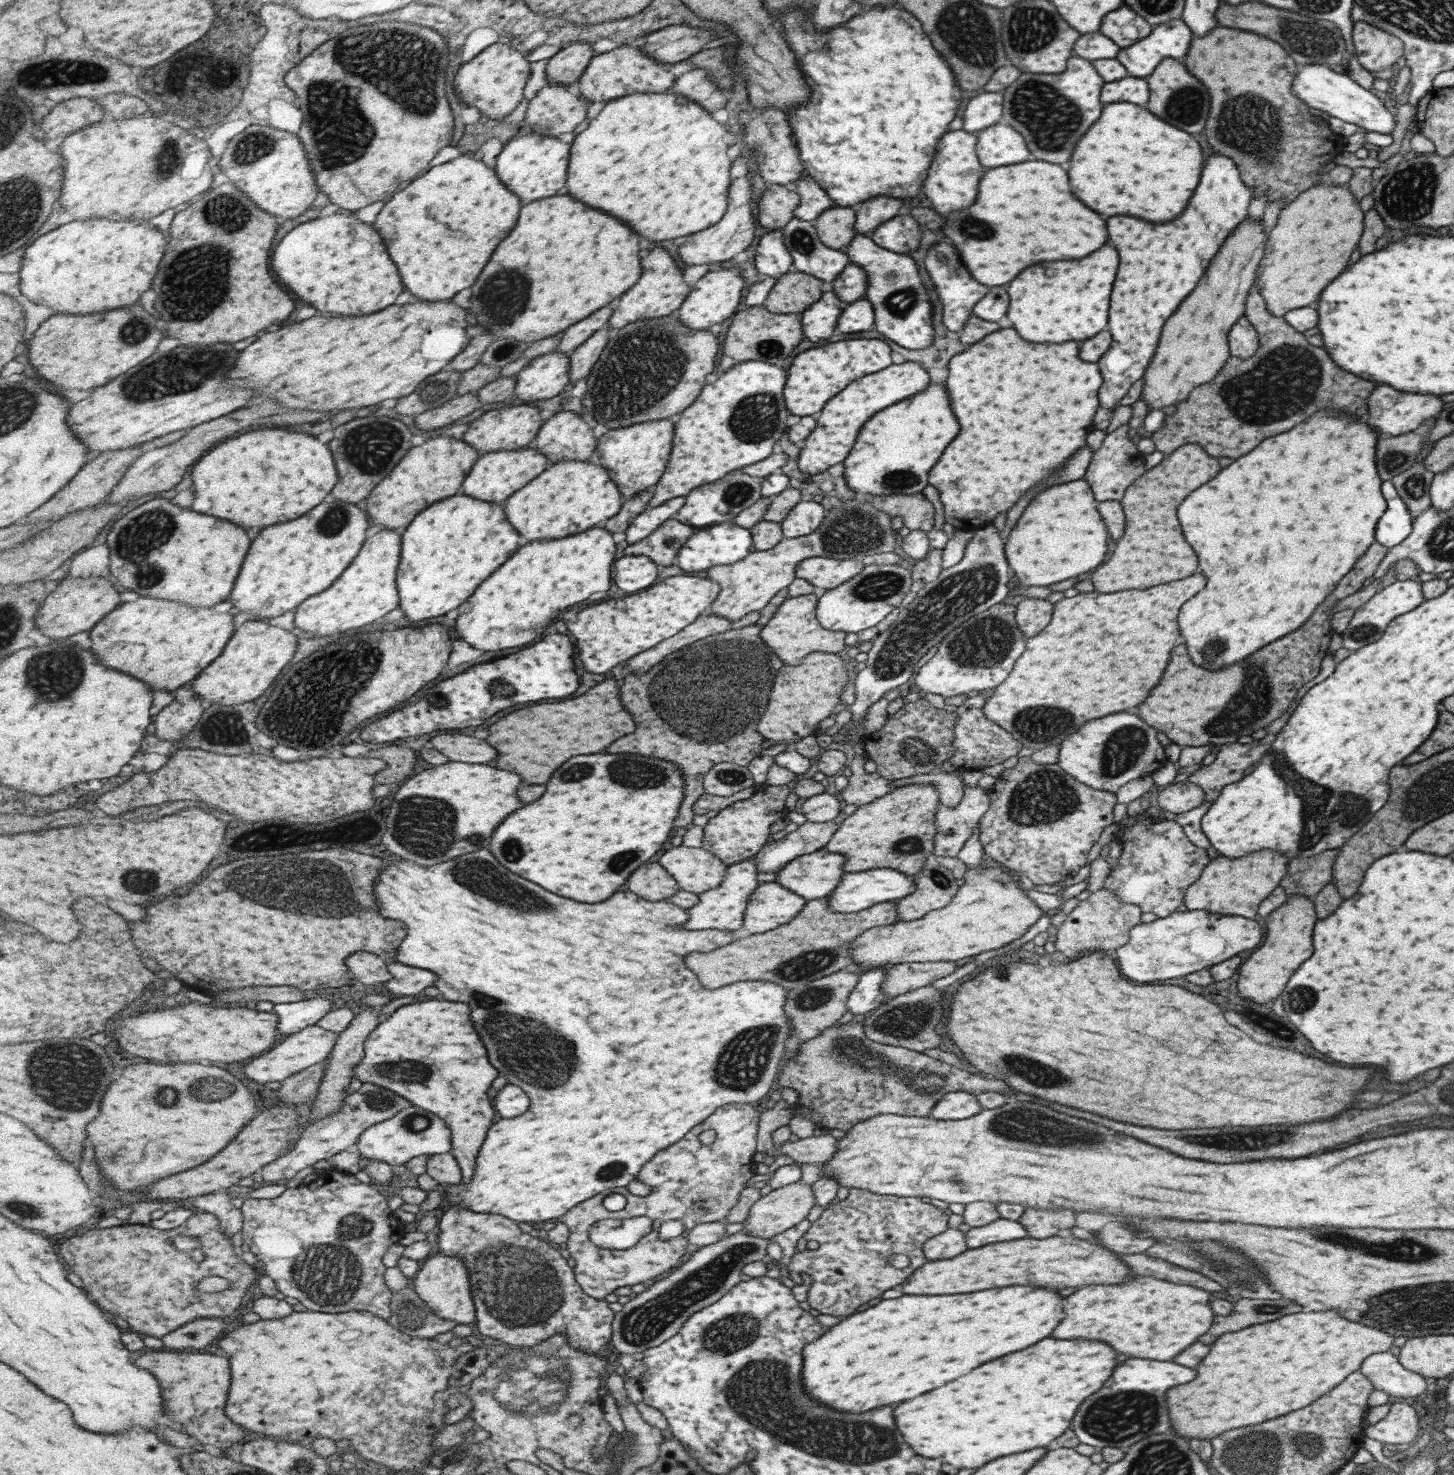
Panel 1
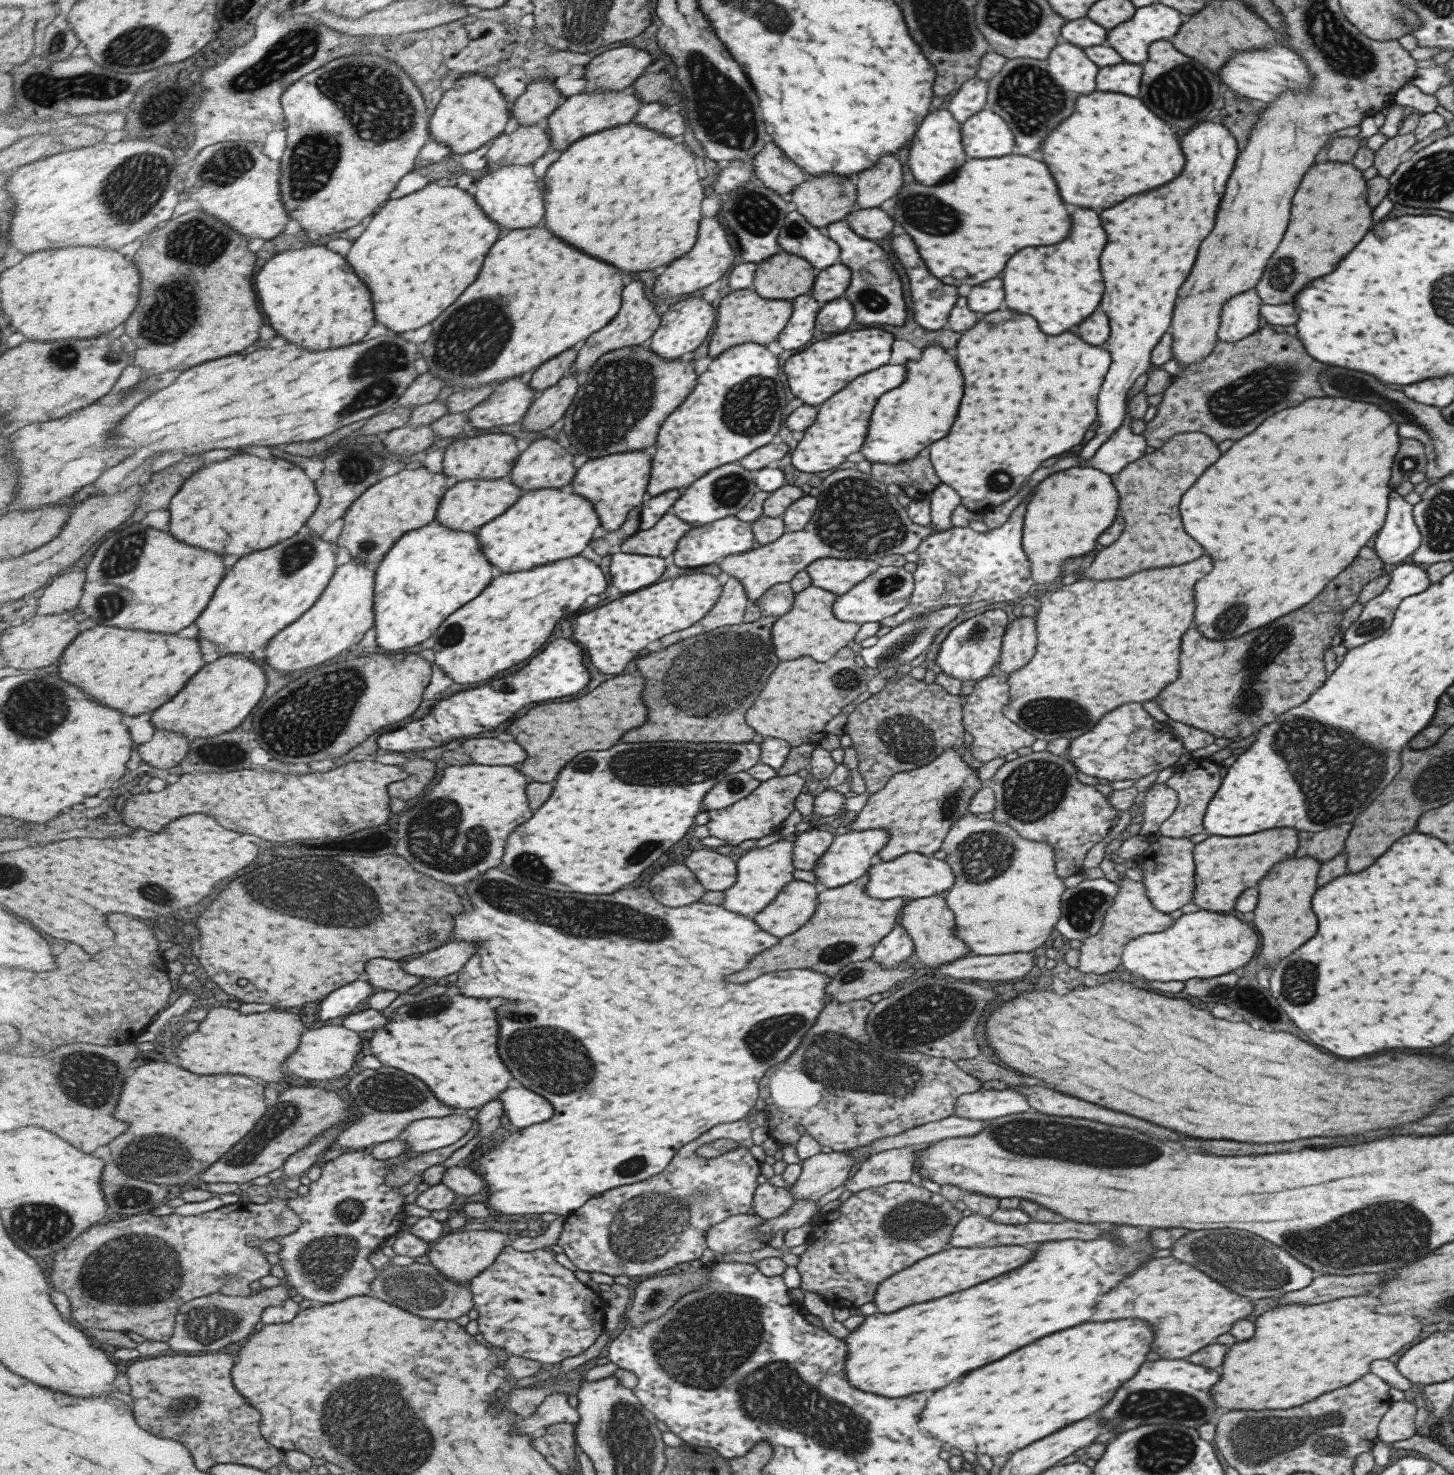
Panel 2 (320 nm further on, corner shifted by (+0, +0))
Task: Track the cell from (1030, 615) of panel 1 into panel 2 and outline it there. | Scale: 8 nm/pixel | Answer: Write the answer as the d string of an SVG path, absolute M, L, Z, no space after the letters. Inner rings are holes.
M1034 617L1011 618L1001 639L996 672L1005 675L1027 664L1035 650Z

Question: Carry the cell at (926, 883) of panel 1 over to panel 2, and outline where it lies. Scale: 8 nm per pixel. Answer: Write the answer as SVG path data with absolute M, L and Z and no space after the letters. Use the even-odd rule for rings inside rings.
M945 893L925 898L906 900L897 922L906 930L913 944L913 954L917 956L924 970L934 971L941 964L947 964L967 955L967 946L953 936L954 918L946 905Z

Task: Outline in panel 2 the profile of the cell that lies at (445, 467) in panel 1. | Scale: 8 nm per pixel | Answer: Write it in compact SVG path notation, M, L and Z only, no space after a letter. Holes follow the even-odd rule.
M427 466L407 468L379 480L368 488L351 506L345 517L345 530L335 544L346 548L351 559L357 559L377 569L393 545L408 532L431 524L436 518L440 502L450 489L448 475L432 472Z

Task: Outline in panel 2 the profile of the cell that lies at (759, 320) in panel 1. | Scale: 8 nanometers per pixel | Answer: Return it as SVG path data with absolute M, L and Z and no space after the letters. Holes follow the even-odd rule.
M752 289L731 291L717 301L717 327L712 334L708 347L708 356L715 360L741 344L757 342L765 346L777 341L784 327L791 318L792 304L786 300L769 300L761 298Z

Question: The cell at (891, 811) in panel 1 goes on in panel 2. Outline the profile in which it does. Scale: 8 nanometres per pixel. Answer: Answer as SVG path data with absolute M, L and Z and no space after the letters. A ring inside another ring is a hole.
M949 747L937 758L919 768L901 771L891 775L886 783L877 792L870 794L862 810L857 812L853 820L851 831L867 829L885 829L887 843L876 854L877 861L887 862L905 853L919 853L931 855L938 850L943 843L951 824L961 817L969 815L967 807L971 797L985 784L977 777L977 770L968 767L971 760L964 759L957 750Z

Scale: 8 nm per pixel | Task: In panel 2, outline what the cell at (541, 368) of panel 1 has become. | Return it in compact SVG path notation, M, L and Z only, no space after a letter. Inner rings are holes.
M521 377L510 378L508 381L497 384L491 397L468 411L468 419L473 428L483 428L483 430L491 430L497 426L507 426L507 424L518 424L521 418L527 416L528 410L537 397L540 397L540 392L535 391L531 383L525 384Z

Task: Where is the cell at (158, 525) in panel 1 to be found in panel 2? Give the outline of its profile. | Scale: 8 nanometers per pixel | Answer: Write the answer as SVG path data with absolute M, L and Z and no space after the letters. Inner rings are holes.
M145 521L136 522L116 532L102 542L86 567L87 582L78 607L82 617L95 620L99 626L119 626L133 630L148 630L163 634L177 634L196 624L208 609L221 581L224 580L223 556L187 546L169 531L151 528Z

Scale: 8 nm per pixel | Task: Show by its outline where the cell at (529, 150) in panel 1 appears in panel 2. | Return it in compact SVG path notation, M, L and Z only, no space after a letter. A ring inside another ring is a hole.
M515 164L502 166L490 171L477 182L475 197L483 206L485 214L499 222L502 232L511 232L520 228L533 228L542 224L546 218L546 184L533 172L533 165Z

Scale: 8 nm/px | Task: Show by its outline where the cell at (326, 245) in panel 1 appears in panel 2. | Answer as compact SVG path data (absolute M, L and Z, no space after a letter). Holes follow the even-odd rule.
M321 240L314 244L307 243L300 249L286 250L270 260L257 274L257 292L261 298L261 306L265 306L269 324L277 330L279 336L285 336L289 342L305 346L309 350L329 350L361 342L375 326L371 292L361 282L360 275L353 270L345 254L332 250L332 247L326 246Z

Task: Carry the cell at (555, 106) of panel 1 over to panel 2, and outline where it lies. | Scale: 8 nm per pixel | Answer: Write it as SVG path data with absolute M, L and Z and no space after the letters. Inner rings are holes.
M545 118L537 124L523 124L513 133L503 133L494 139L485 155L489 172L502 166L532 165L545 156L552 146L549 130L548 118Z

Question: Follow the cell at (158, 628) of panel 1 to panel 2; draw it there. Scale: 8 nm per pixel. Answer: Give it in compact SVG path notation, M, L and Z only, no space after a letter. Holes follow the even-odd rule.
M99 625L81 632L59 661L61 678L83 687L87 694L95 694L97 702L113 706L126 716L160 709L206 665L198 637L179 638L177 634Z

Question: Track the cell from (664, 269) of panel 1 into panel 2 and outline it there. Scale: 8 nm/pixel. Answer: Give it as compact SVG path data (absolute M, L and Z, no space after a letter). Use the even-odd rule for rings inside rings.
M632 281L624 290L623 303L620 313L596 334L593 334L588 340L579 346L579 356L574 364L574 370L579 376L584 375L593 368L593 365L599 361L605 354L620 350L621 348L633 347L637 345L647 344L656 334L661 326L661 316L657 314L657 308L651 300L645 296L645 288L643 282Z

